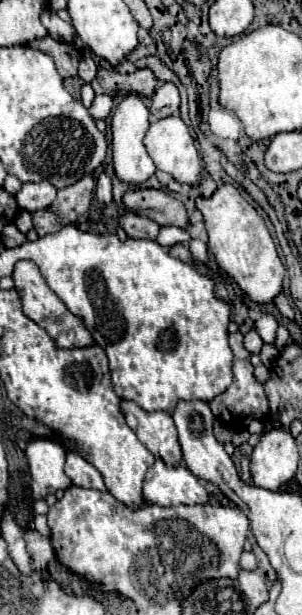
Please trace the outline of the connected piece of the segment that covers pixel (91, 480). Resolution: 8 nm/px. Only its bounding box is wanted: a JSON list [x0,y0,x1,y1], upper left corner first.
[65,453,105,491]

